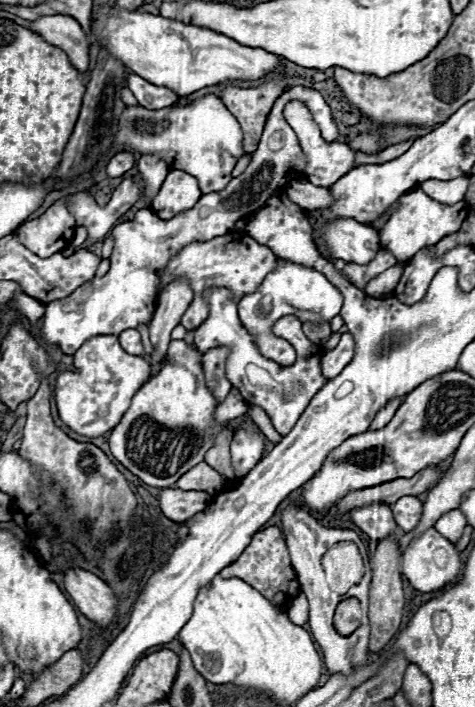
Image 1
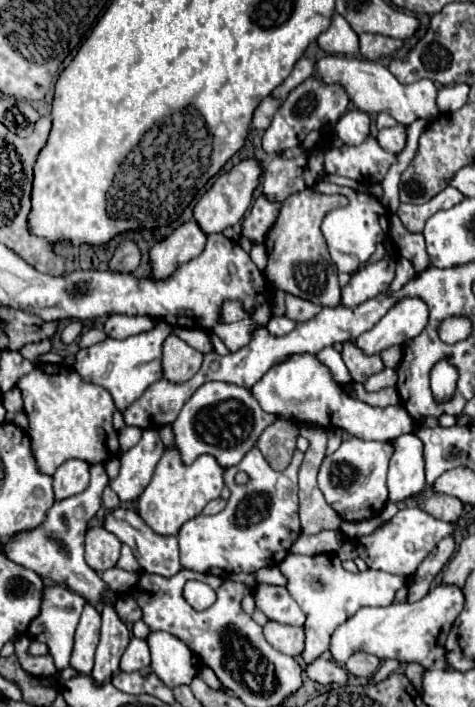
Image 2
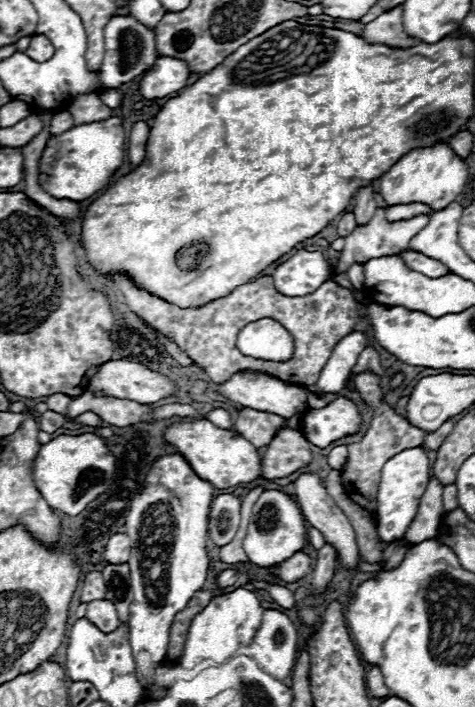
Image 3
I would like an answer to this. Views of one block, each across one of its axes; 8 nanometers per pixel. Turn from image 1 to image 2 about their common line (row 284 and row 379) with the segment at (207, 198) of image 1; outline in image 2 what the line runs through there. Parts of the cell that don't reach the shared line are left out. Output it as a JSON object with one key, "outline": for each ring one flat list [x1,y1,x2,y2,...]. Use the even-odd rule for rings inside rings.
{"outline":[[158,320,156,326,148,332,128,336,124,340,106,338,90,348,82,348,76,352,72,368,80,374,84,382,92,382,110,392,116,408,124,414,126,408,138,400,144,390,162,378,162,344,172,334,172,326]]}

